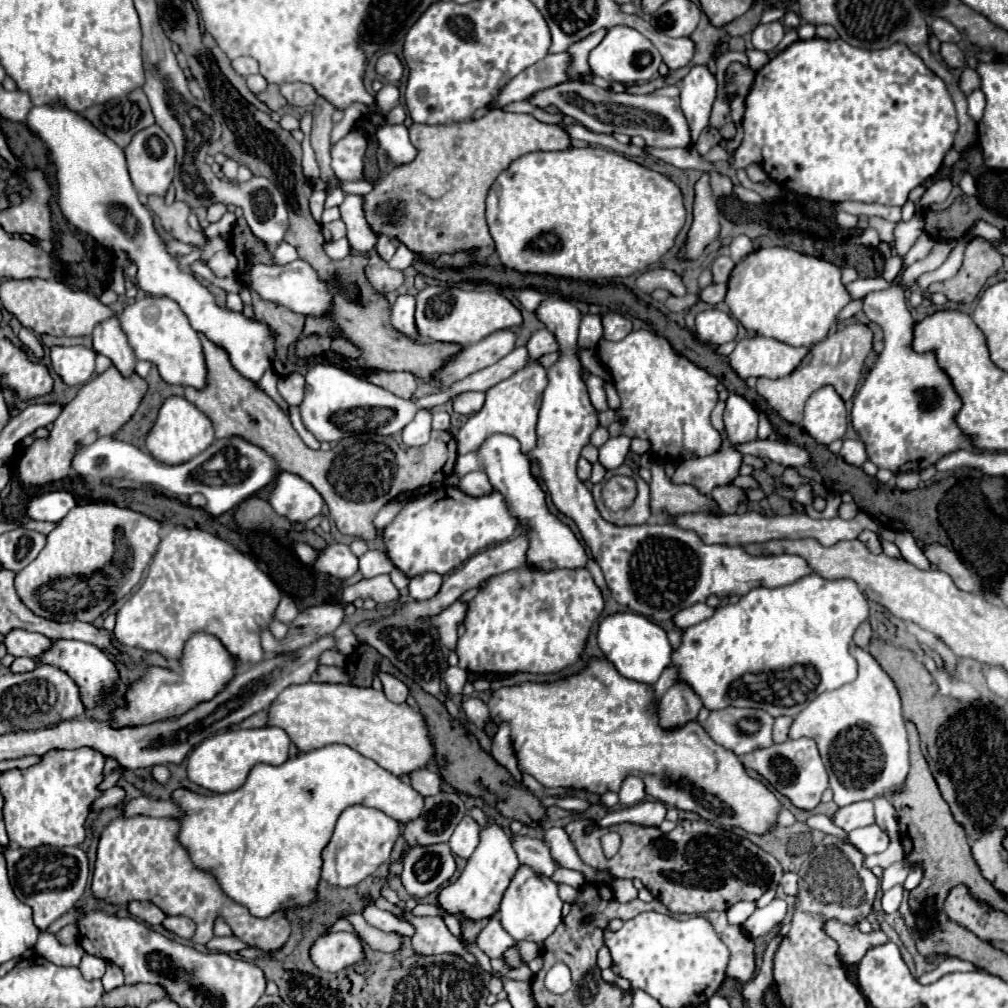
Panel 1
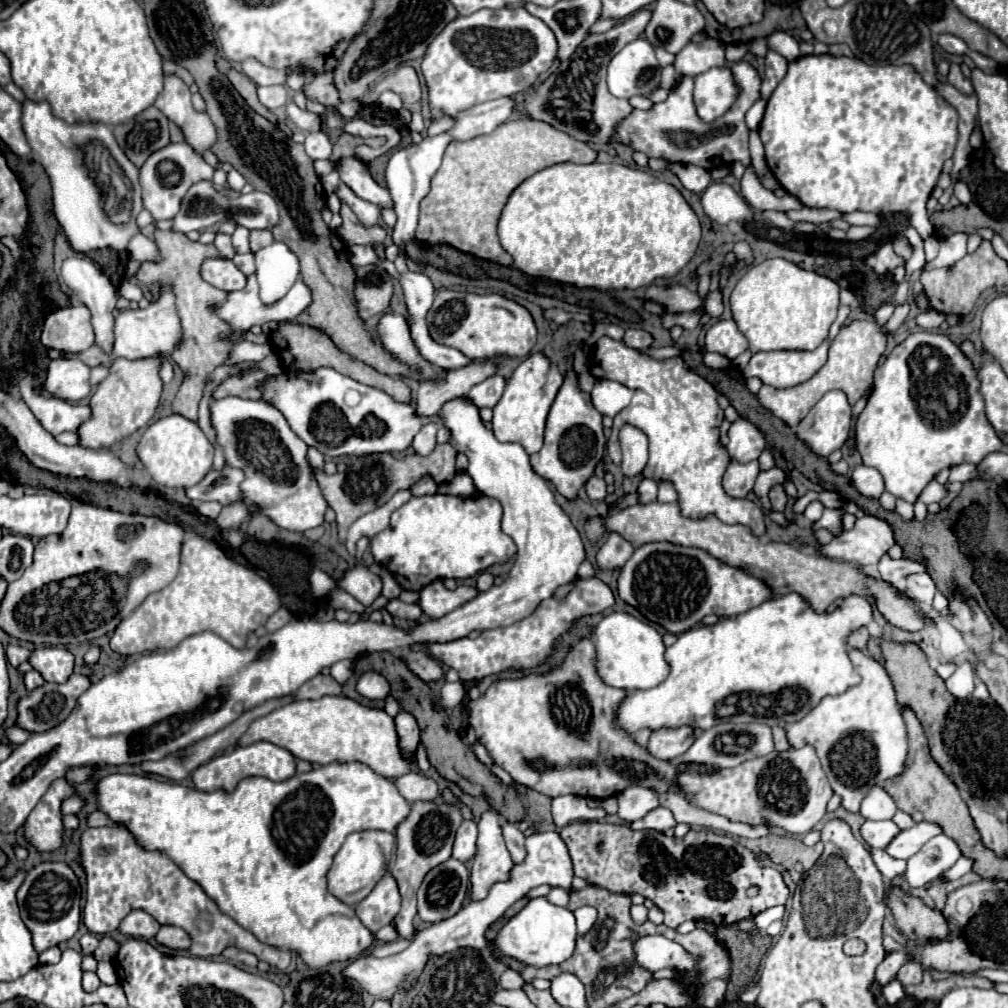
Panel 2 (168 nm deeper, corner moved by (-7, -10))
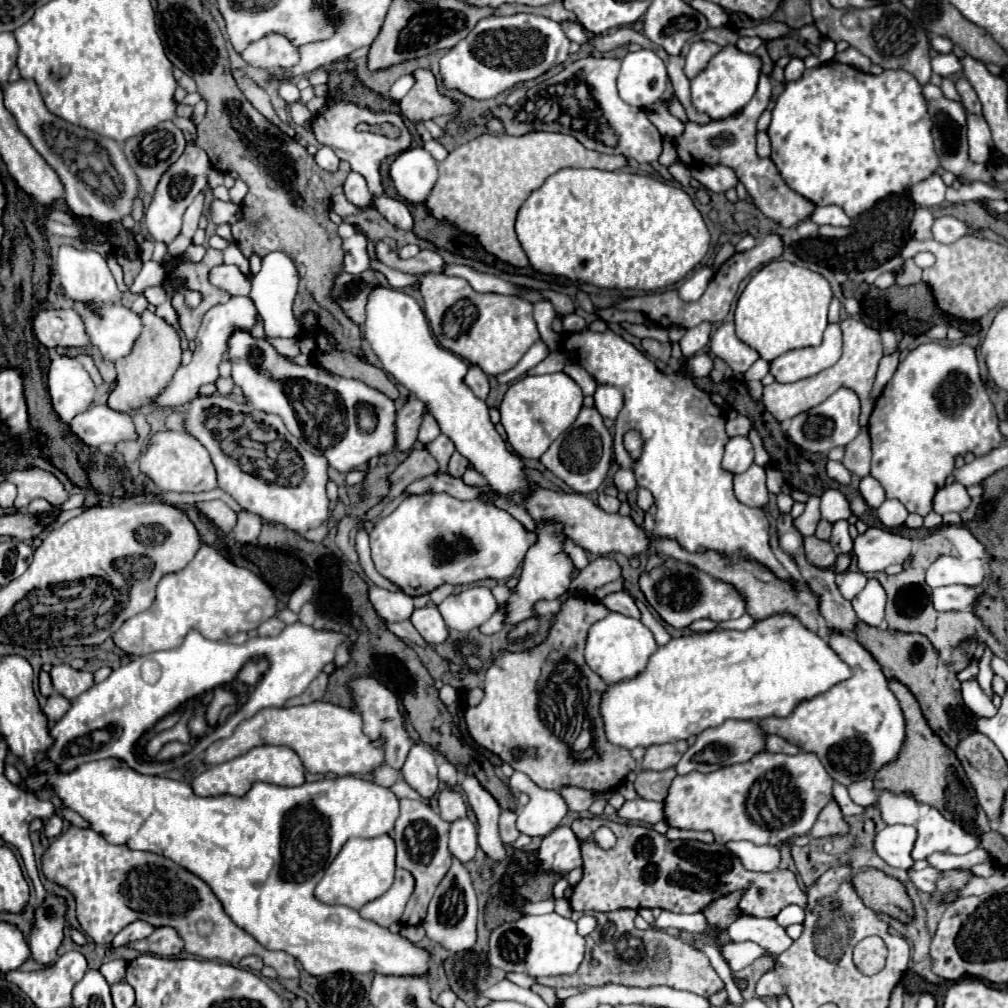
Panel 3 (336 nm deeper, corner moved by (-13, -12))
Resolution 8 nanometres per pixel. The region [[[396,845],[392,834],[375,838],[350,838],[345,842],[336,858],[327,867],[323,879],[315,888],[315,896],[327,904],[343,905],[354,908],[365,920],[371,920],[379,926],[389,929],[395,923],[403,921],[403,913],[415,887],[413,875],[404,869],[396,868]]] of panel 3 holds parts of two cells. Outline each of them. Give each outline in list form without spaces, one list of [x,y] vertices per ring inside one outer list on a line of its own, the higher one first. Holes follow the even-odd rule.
[[[392,834],[375,838],[350,838],[327,867],[315,888],[315,896],[327,904],[343,905],[359,910],[391,888],[396,873],[396,845]]]
[[[397,869],[394,882],[379,898],[371,900],[359,909],[365,920],[371,920],[379,926],[389,929],[395,923],[403,921],[403,913],[415,887],[413,875],[404,869]]]

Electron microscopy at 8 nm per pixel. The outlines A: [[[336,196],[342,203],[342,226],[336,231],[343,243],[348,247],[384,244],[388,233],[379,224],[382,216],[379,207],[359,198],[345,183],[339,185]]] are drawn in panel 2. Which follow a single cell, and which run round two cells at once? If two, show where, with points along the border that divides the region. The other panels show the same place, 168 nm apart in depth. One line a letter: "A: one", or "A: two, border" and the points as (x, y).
A: two, border (342, 203), (364, 225), (378, 224)

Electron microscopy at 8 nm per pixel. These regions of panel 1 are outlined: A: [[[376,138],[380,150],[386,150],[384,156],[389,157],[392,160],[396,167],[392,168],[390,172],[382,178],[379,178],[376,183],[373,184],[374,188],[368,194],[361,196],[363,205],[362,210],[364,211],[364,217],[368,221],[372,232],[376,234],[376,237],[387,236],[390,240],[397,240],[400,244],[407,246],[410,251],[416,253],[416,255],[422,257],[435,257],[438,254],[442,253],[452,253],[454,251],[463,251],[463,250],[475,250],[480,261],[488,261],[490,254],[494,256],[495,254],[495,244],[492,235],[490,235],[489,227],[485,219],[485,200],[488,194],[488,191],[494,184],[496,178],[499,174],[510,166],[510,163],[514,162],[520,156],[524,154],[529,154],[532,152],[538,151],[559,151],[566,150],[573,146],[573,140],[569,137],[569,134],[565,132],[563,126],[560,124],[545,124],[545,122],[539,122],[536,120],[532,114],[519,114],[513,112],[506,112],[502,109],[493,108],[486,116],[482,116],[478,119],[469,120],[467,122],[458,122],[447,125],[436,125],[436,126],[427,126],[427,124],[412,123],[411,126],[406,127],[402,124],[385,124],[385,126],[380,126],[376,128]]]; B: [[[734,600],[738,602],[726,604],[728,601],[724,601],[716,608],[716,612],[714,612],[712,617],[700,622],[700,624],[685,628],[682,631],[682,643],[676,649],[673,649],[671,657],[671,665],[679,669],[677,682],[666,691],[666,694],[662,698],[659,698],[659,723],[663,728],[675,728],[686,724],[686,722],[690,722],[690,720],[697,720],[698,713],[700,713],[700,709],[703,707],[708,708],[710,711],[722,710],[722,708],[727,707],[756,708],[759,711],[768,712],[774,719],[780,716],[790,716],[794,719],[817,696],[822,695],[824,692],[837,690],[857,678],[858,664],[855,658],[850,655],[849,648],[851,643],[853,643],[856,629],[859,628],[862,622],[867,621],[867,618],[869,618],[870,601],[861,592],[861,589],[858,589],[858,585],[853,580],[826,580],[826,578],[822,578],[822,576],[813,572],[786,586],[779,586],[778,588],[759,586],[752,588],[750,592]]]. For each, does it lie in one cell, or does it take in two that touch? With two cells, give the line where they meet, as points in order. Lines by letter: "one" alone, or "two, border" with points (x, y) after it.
A: two, border (408, 127), (408, 136), (411, 144), (416, 149), (416, 154), (409, 162), (396, 165)
B: two, border (678, 679), (682, 679), (688, 684), (701, 699), (703, 706)

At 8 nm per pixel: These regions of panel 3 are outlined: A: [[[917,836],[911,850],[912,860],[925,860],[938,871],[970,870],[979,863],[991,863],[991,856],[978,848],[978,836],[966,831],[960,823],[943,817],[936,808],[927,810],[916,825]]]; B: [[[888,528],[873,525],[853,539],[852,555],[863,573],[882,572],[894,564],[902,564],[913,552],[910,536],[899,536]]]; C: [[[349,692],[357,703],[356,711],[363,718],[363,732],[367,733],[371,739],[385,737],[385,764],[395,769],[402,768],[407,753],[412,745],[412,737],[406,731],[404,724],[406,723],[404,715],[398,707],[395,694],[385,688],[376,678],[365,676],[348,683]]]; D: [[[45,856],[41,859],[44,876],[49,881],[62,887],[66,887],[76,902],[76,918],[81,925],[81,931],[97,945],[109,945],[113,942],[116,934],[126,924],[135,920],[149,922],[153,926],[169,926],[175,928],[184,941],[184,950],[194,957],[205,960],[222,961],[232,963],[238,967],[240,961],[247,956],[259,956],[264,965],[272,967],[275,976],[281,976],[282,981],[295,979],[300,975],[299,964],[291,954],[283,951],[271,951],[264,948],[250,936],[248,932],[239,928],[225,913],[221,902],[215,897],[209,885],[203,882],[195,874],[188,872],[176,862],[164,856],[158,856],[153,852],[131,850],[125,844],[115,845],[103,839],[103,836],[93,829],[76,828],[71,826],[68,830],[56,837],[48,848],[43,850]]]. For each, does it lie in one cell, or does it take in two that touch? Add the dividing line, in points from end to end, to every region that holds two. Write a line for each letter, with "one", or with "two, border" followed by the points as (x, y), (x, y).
A: two, border (977, 847), (965, 853), (935, 850), (925, 858)
B: one
C: one
D: one

